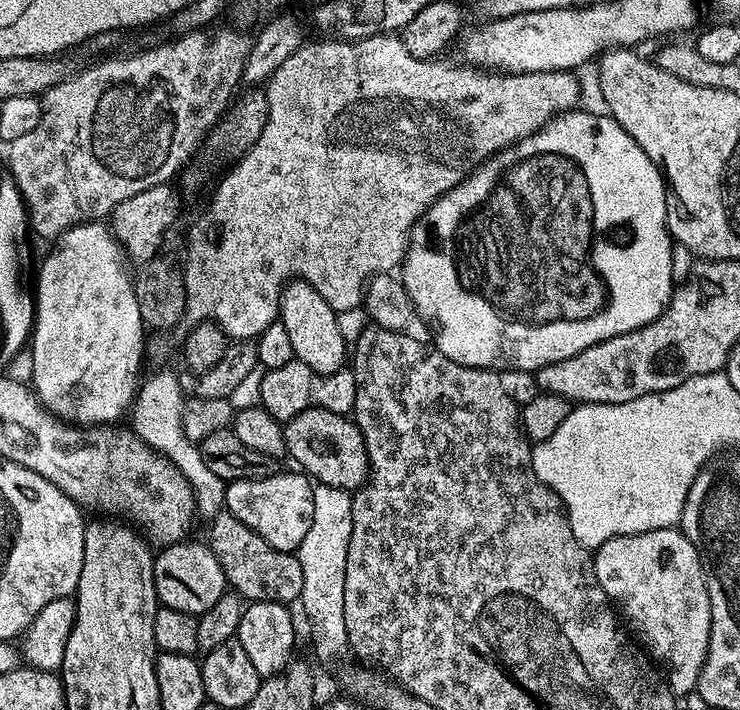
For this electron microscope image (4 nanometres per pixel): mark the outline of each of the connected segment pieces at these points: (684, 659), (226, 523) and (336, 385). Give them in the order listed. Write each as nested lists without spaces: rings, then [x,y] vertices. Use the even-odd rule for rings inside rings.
[[[676,526],[619,536],[595,549],[594,563],[604,593],[636,627],[647,655],[662,668],[664,664],[668,687],[676,694],[691,693],[708,653],[710,602],[690,538]]]
[[[221,510],[207,527],[206,543],[222,566],[229,589],[235,590],[248,602],[269,600],[291,605],[299,601],[303,593],[303,576],[296,552],[283,552],[270,546],[266,538],[254,534],[250,526],[238,522],[238,518],[234,518],[234,514],[227,510]]]
[[[293,359],[286,362],[286,366],[269,368],[262,378],[260,404],[275,420],[287,422],[302,410],[307,408],[321,408],[330,410],[334,414],[349,415],[356,401],[356,375],[351,367],[340,368],[334,374],[318,374],[310,370],[301,360]]]

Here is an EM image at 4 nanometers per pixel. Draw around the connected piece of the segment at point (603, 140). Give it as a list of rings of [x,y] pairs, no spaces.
[[[580,111],[562,112],[553,116],[535,135],[525,136],[515,149],[516,168],[520,172],[532,172],[544,160],[544,169],[537,176],[512,176],[508,180],[509,189],[499,188],[496,184],[461,183],[455,191],[445,192],[432,201],[424,215],[412,225],[402,265],[405,290],[409,292],[419,319],[432,323],[436,348],[459,364],[493,370],[517,368],[520,372],[532,374],[537,368],[550,362],[562,362],[562,358],[570,358],[606,338],[614,338],[618,334],[626,334],[630,330],[646,326],[658,319],[669,307],[674,241],[670,235],[670,215],[668,216],[670,196],[666,191],[666,181],[661,169],[611,116],[595,116],[592,112]]]

